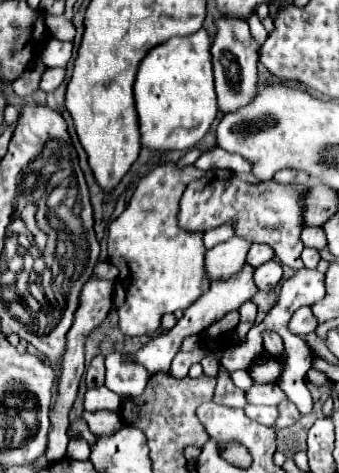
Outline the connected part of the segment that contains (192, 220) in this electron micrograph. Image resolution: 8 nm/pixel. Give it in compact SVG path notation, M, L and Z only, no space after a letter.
M211 169L207 177L189 183L181 197L181 211L179 211L179 227L185 231L209 231L215 229L231 219L235 219L235 233L249 239L251 243L265 243L275 249L279 261L291 269L301 269L301 251L303 243L299 239L305 221L303 221L303 199L311 189L309 183L277 183L277 181L263 181L251 185L239 179L231 171Z

